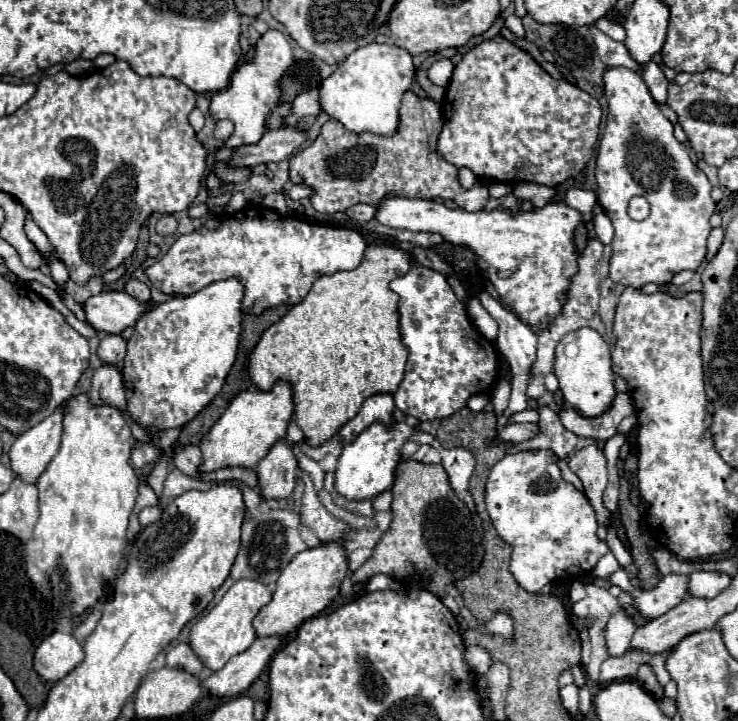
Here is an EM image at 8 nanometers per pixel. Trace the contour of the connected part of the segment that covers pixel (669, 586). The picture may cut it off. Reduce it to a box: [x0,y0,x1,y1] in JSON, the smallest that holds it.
[608,568,690,620]

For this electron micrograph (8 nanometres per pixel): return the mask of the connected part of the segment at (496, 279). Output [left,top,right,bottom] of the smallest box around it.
[376,194,582,330]

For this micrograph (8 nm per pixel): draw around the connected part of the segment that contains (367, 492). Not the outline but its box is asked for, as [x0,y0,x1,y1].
[336,422,418,500]

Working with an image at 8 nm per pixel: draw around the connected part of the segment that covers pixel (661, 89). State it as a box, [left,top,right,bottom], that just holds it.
[642,62,668,104]

